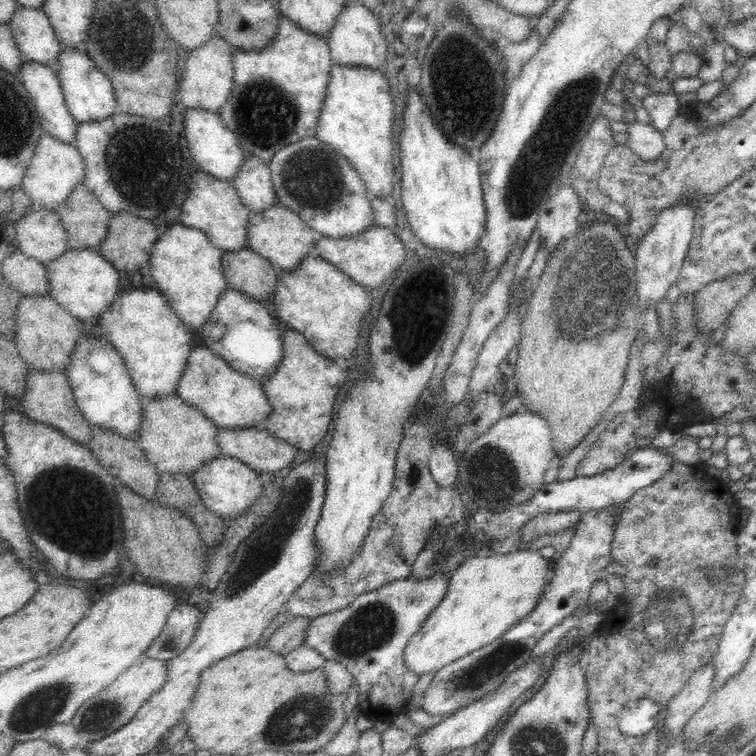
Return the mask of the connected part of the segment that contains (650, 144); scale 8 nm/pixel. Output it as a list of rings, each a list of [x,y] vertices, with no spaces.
[[[629,116],[626,122],[628,125],[625,133],[627,145],[642,160],[654,160],[664,150],[662,133],[650,122],[638,121]]]

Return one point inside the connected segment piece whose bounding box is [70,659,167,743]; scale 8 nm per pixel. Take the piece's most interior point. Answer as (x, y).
(104, 713)

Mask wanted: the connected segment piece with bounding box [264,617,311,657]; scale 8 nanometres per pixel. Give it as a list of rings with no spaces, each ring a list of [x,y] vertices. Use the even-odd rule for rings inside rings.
[[[289,617],[274,632],[271,638],[264,643],[266,649],[274,651],[283,657],[289,652],[296,650],[300,645],[303,645],[305,640],[306,628],[310,624],[311,619],[308,617]]]

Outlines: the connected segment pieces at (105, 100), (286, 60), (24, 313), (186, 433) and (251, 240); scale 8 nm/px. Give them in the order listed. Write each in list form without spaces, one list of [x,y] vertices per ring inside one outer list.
[[[65,48],[59,54],[59,60],[56,62],[55,67],[68,110],[77,123],[104,120],[111,117],[115,112],[118,112],[112,82],[95,65],[95,62],[83,48]]]
[[[281,17],[277,35],[266,48],[259,51],[235,49],[232,53],[232,64],[233,87],[228,104],[220,110],[220,118],[238,137],[246,159],[256,157],[268,163],[281,148],[300,139],[315,136],[333,65],[326,38],[308,33]]]
[[[49,295],[22,296],[12,341],[30,370],[65,373],[82,334],[81,323]]]
[[[177,395],[164,396],[144,403],[144,426],[138,445],[157,472],[192,476],[207,462],[220,456],[219,428],[196,407],[185,404]]]
[[[279,202],[262,212],[251,213],[247,232],[247,247],[272,263],[279,272],[289,273],[308,258],[318,236],[294,211]]]

